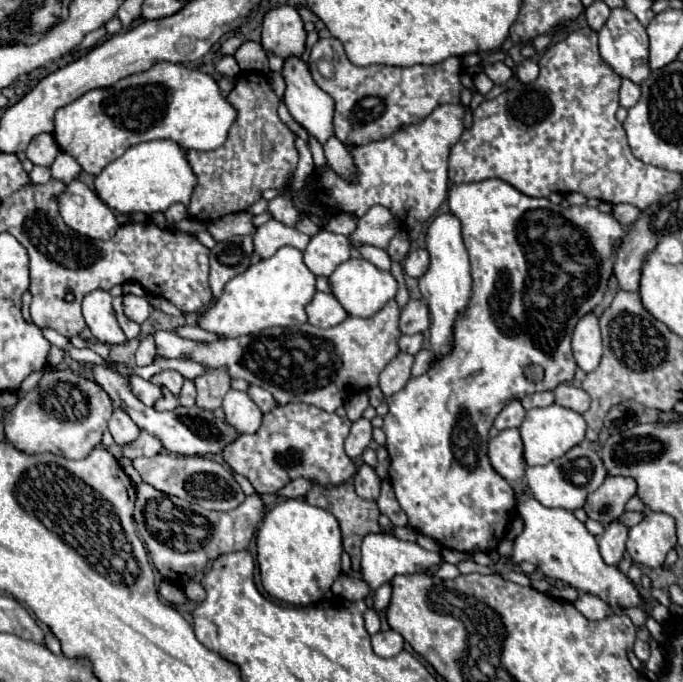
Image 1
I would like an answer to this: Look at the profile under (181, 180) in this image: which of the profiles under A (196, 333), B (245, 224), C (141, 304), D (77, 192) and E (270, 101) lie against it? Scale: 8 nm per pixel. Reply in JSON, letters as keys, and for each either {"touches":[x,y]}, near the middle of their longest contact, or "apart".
{"A":"apart","B":"apart","C":"apart","D":{"touches":[102,201]},"E":{"touches":[193,175]}}

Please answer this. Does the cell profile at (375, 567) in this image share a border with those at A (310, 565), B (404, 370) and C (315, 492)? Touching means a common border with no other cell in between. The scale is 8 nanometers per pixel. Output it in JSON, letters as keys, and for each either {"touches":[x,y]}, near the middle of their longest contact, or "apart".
{"A":"apart","B":"apart","C":{"touches":[360,545]}}

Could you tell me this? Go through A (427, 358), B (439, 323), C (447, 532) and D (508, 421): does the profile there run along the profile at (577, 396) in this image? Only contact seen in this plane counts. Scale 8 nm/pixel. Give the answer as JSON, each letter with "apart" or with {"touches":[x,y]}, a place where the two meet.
{"A":"apart","B":"apart","C":{"touches":[563,384]},"D":"apart"}

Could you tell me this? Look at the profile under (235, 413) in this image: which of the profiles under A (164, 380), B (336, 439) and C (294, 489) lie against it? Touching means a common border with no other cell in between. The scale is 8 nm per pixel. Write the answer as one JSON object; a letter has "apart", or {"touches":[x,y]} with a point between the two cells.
{"A":"apart","B":{"touches":[256,431]},"C":"apart"}

